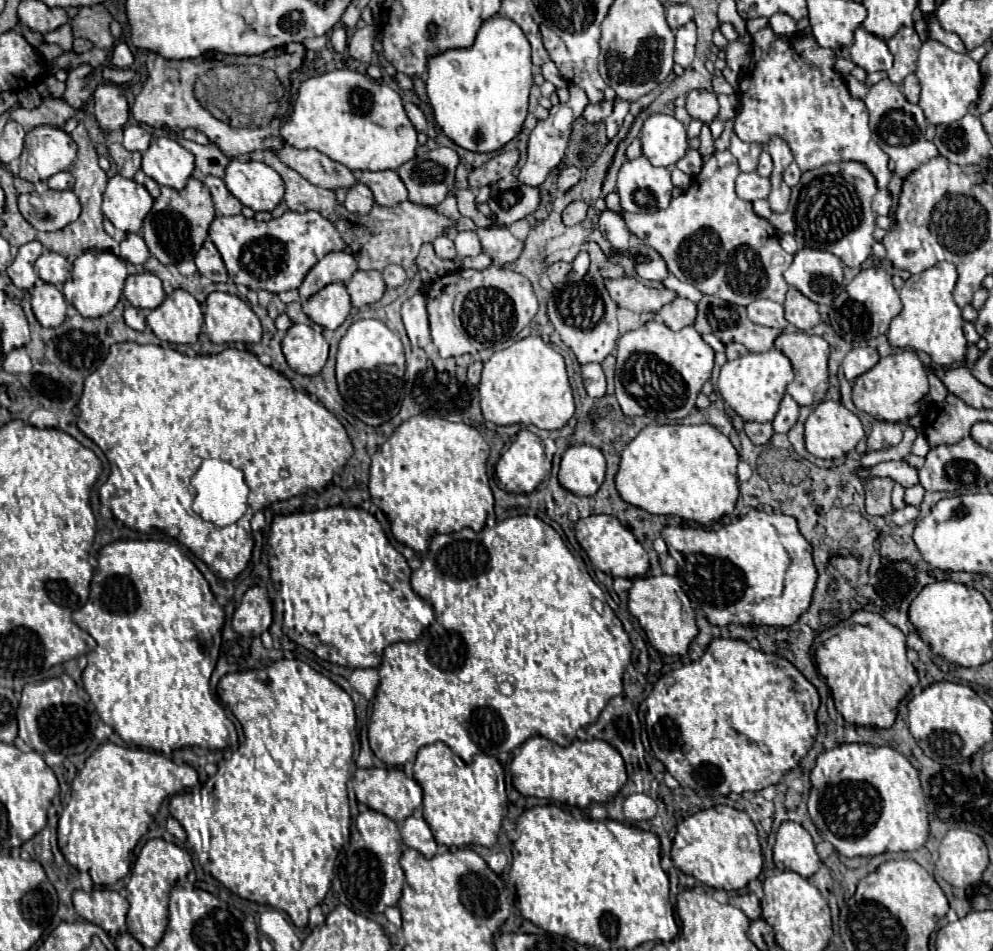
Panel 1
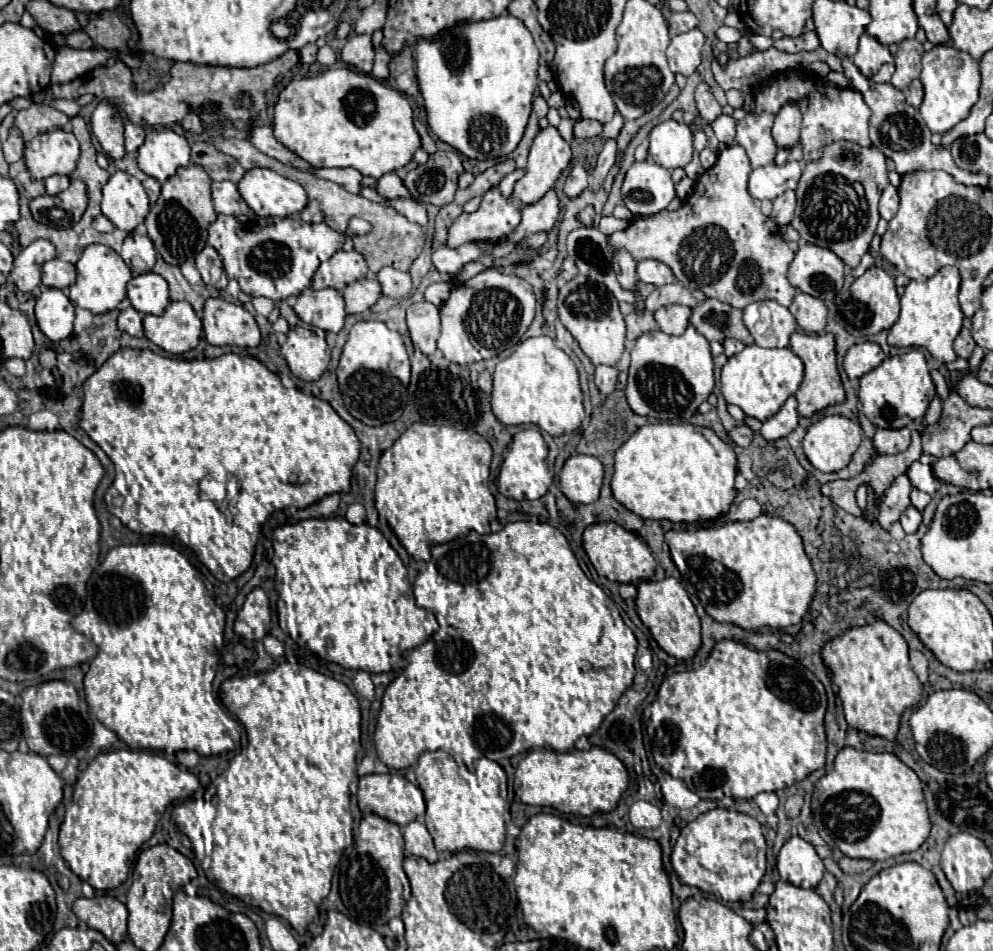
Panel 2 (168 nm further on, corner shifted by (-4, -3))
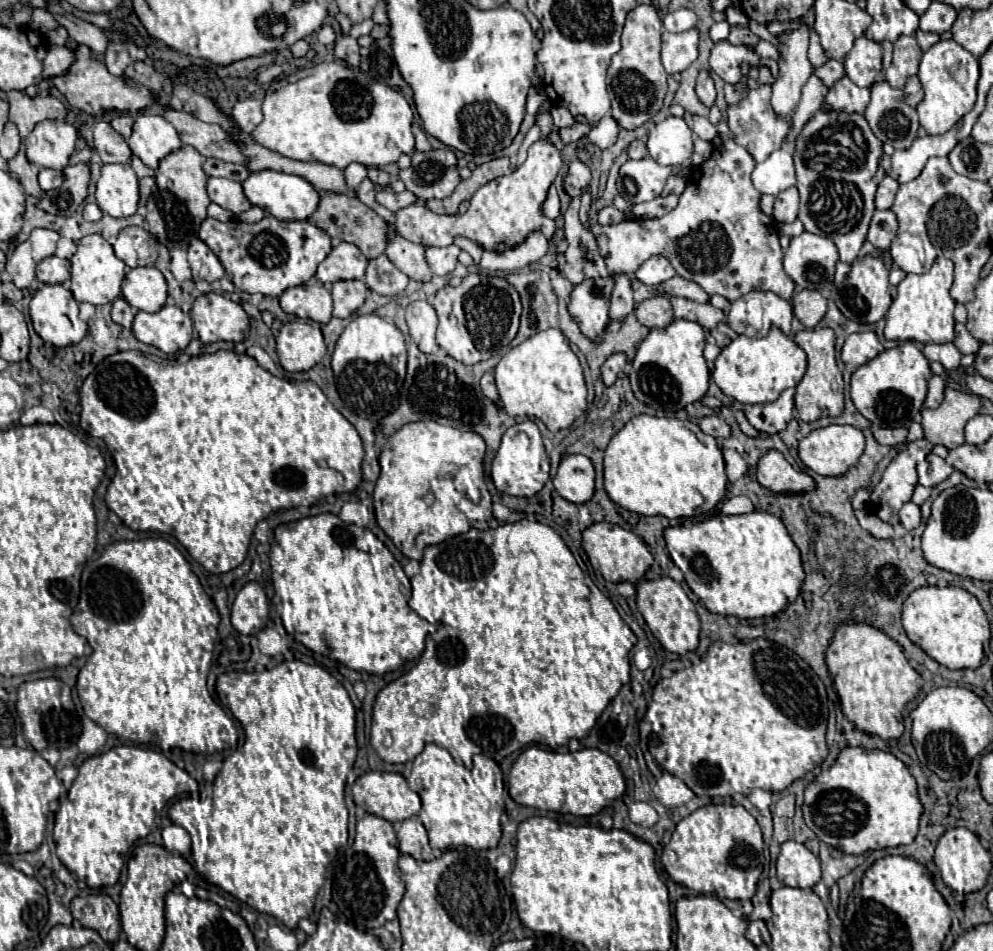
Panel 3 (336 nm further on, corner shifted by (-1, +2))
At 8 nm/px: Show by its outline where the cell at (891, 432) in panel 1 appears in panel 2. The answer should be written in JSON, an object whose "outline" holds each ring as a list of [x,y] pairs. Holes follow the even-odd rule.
{"outline":[[[877,427],[875,437],[873,437],[873,445],[875,445],[877,455],[895,455],[895,453],[907,449],[909,441],[911,441],[911,431],[907,427],[903,427],[903,429]]]}

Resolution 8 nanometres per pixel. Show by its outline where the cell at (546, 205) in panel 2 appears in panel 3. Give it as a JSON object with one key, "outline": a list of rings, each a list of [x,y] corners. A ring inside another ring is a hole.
{"outline":[[[556,186],[550,188],[548,198],[546,198],[542,210],[544,210],[544,214],[548,218],[558,218],[558,214],[560,214],[560,198],[558,198],[558,192],[556,192]]]}

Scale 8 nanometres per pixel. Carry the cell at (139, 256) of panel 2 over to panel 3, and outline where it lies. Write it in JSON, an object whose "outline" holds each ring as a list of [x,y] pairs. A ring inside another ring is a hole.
{"outline":[[[126,226],[112,244],[116,256],[128,266],[152,266],[156,261],[156,238],[142,226]]]}

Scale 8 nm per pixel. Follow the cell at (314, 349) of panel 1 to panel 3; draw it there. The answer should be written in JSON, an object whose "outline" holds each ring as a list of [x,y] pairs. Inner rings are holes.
{"outline":[[[308,322],[284,324],[276,336],[276,352],[284,370],[310,370],[326,356],[326,344],[320,326],[312,326]]]}

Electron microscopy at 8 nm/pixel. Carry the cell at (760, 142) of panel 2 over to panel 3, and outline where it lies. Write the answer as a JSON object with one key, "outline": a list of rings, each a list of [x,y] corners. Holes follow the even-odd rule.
{"outline":[[[742,82],[734,84],[736,90],[744,92],[744,98],[734,104],[734,106],[728,106],[728,126],[734,134],[734,140],[744,146],[756,162],[762,162],[766,160],[774,150],[778,150],[784,142],[784,138],[788,136],[788,128],[792,126],[790,120],[780,120],[774,112],[774,108],[770,106],[770,84],[762,84],[758,88],[750,88]]]}

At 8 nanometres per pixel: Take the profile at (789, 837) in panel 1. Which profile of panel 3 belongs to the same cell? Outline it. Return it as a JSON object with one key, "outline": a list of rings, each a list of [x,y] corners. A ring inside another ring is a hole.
{"outline":[[[788,840],[782,844],[776,874],[782,886],[808,890],[820,880],[820,860],[804,844]]]}

